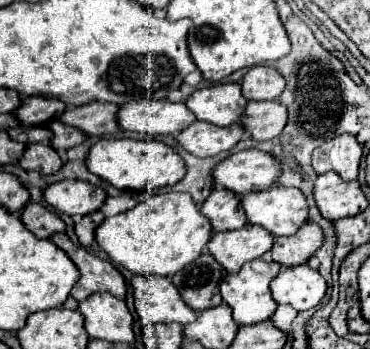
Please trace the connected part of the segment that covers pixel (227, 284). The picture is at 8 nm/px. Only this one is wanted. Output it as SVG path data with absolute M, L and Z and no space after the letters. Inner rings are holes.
M256 258L252 262L246 262L244 268L236 274L228 274L222 284L220 284L220 294L224 298L224 302L232 308L234 312L234 320L240 324L240 326L248 326L248 324L258 324L258 322L264 322L268 320L278 304L276 300L272 298L272 292L270 292L270 282L274 280L274 276L280 272L280 264L278 262L266 262L262 258Z

